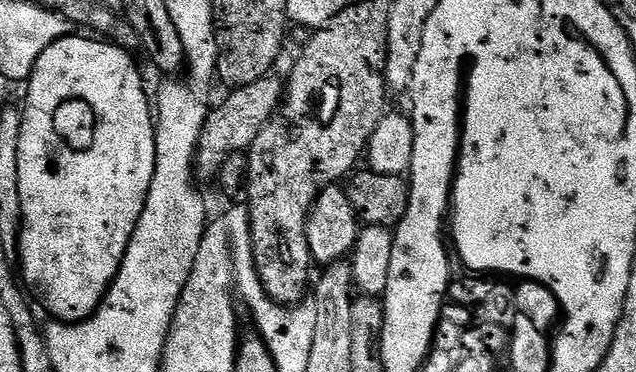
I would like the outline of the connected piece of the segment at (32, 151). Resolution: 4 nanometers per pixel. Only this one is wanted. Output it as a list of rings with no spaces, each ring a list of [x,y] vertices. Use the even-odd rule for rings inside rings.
[[[71,36],[62,38],[50,47],[35,62],[34,71],[28,79],[26,90],[26,110],[21,111],[22,131],[20,132],[20,204],[22,205],[22,234],[18,237],[17,257],[22,258],[22,274],[26,277],[25,285],[32,291],[33,297],[46,305],[46,310],[51,319],[60,322],[82,322],[91,314],[98,311],[98,306],[106,296],[118,275],[118,268],[126,255],[128,244],[132,240],[134,226],[144,212],[144,204],[148,192],[152,188],[152,176],[156,168],[156,118],[152,113],[152,102],[146,99],[146,90],[142,87],[142,74],[134,63],[135,55],[129,50],[115,46],[109,40],[95,40],[90,36],[78,38]]]

